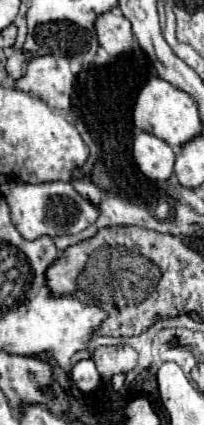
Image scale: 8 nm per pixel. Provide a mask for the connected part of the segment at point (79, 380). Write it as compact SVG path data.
M93 359L79 361L73 365L73 383L81 393L93 393L101 385L101 375L95 369Z

